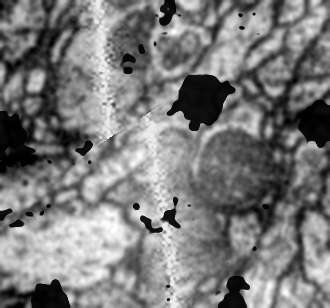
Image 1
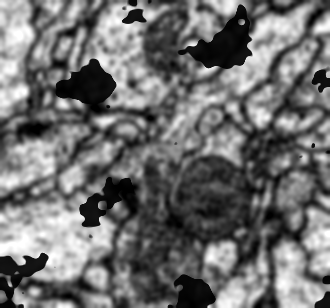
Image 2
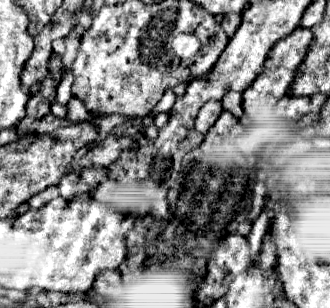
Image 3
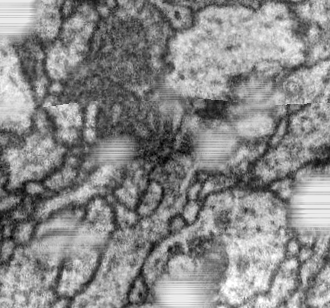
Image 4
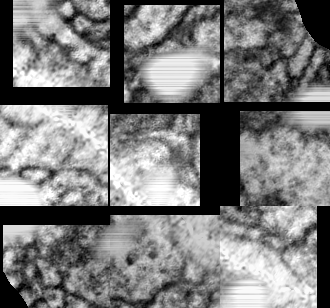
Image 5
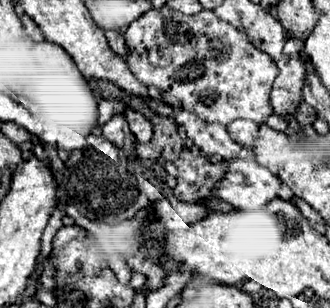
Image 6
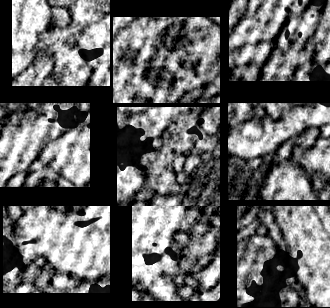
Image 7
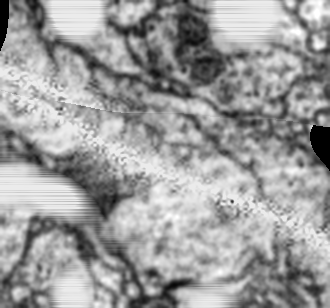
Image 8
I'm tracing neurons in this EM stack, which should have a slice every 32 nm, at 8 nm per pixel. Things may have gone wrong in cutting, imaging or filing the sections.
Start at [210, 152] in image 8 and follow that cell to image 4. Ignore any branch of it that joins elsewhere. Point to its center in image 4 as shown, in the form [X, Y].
[254, 126]

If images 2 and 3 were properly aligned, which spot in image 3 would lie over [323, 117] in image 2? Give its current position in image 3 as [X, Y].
[320, 106]

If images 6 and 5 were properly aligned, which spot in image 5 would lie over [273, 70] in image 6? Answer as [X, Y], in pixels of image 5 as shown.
[146, 300]

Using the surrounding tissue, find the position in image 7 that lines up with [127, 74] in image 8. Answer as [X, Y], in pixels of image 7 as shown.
[245, 43]

